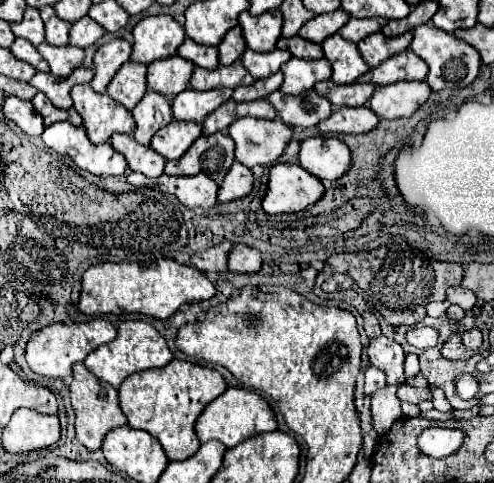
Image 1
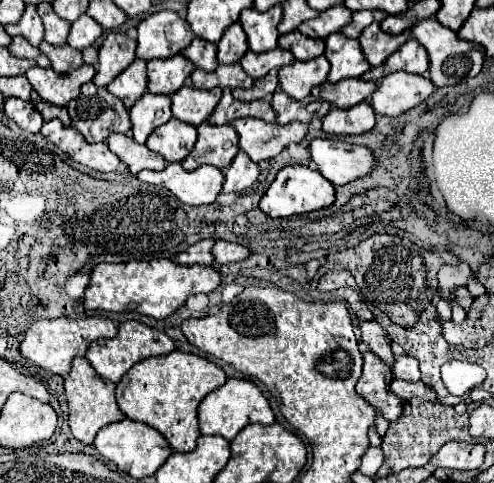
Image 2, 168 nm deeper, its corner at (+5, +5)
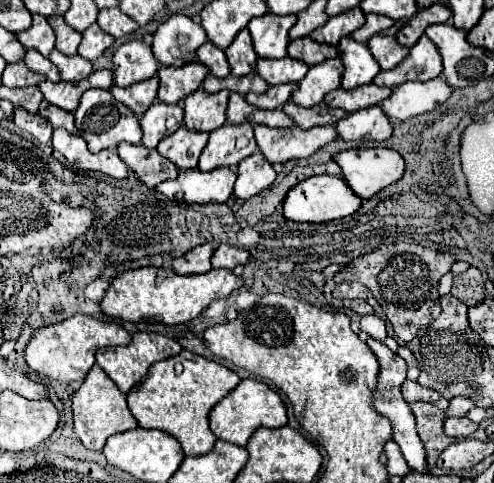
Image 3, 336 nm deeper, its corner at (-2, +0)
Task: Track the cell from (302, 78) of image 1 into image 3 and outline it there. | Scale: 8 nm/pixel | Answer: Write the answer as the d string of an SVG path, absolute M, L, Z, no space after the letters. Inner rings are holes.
M340 58L324 60L312 66L308 74L298 82L298 88L292 94L292 102L304 108L312 108L320 104L328 92L340 88L342 72L344 72L344 64Z

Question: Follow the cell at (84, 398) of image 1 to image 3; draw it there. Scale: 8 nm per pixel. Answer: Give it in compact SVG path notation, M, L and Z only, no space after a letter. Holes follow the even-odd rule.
M98 364L92 366L88 378L84 378L80 390L74 394L72 410L74 410L74 432L88 450L102 450L110 436L138 428L138 422L126 404L126 394L120 392L120 388L106 376L106 372Z

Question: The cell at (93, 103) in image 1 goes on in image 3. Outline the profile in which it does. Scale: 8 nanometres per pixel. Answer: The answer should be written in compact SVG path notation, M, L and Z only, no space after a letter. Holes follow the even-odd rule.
M94 88L94 90L84 92L74 116L76 116L78 136L84 136L90 152L100 152L104 148L116 148L120 142L130 142L130 144L142 142L142 128L140 128L136 114L128 106L116 102L114 96L110 94L110 90Z

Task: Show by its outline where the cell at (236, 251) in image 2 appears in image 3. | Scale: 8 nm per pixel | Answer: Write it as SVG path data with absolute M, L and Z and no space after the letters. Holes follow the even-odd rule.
M220 244L214 250L214 256L212 256L212 268L234 270L238 264L246 264L248 256L250 256L248 250L234 248L234 246L228 246L228 244Z

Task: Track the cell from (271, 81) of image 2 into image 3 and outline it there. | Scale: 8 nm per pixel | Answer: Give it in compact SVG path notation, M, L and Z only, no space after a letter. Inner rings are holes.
M278 84L278 86L270 86L264 94L254 94L254 92L250 92L250 94L246 94L244 98L246 98L252 106L256 106L256 108L276 110L276 108L282 108L282 106L290 100L290 96L292 96L294 90L296 90L296 84Z

